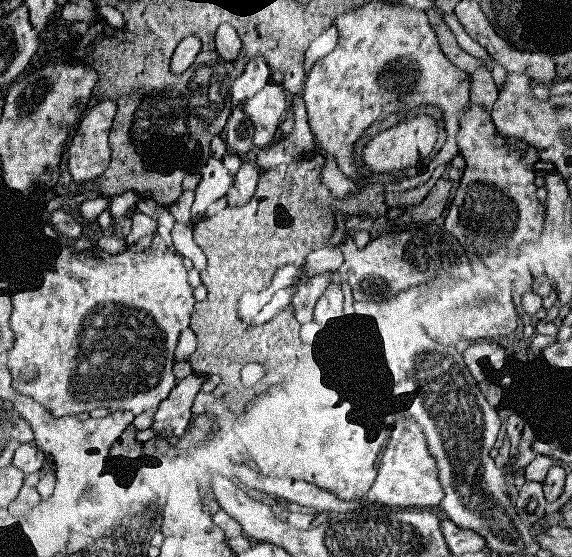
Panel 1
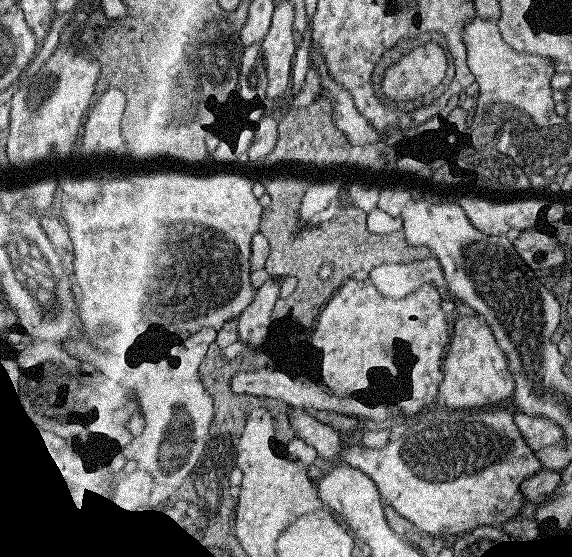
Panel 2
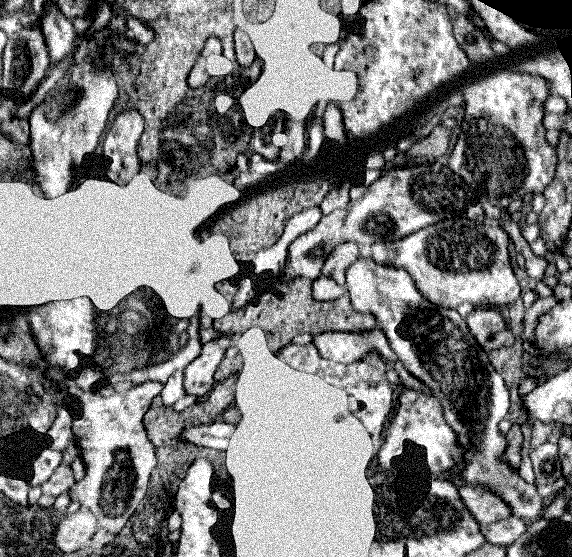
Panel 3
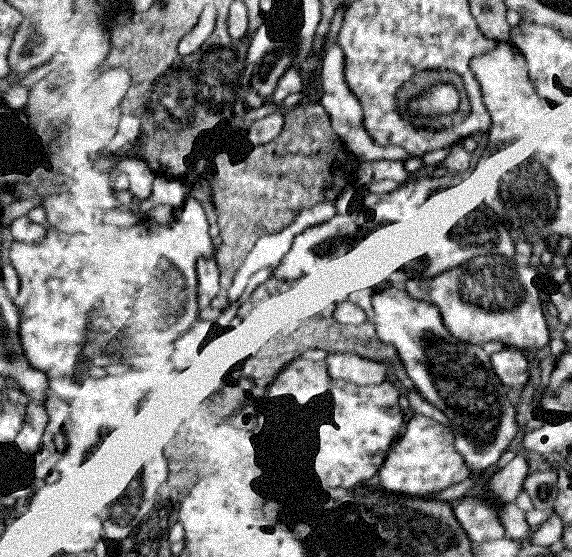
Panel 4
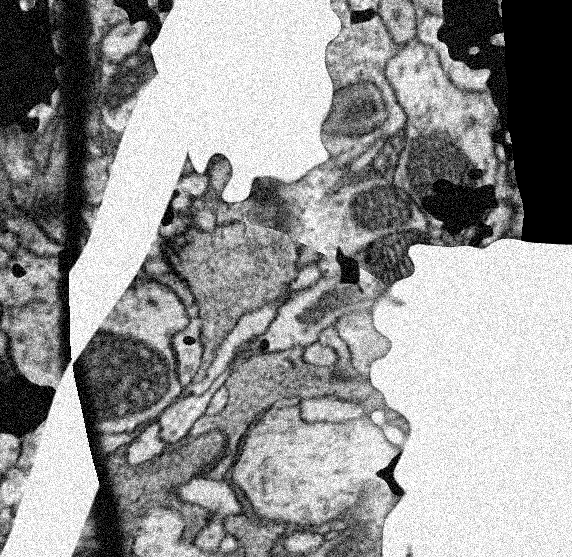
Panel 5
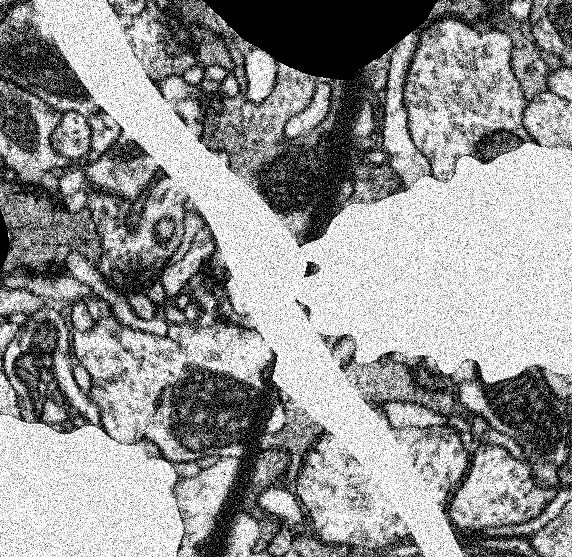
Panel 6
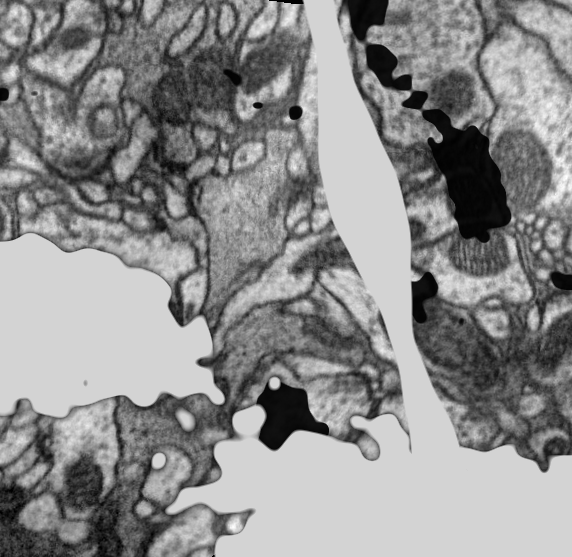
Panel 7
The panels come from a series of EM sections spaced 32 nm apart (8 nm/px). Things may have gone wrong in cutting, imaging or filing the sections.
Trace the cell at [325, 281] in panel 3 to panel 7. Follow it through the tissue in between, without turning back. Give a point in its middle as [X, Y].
[305, 307]

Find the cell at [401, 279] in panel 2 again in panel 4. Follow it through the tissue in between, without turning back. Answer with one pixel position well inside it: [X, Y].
[360, 370]

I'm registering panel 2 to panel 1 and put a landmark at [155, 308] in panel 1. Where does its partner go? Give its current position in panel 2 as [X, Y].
[222, 222]

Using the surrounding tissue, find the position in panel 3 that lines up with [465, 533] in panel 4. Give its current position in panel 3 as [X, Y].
[475, 512]

